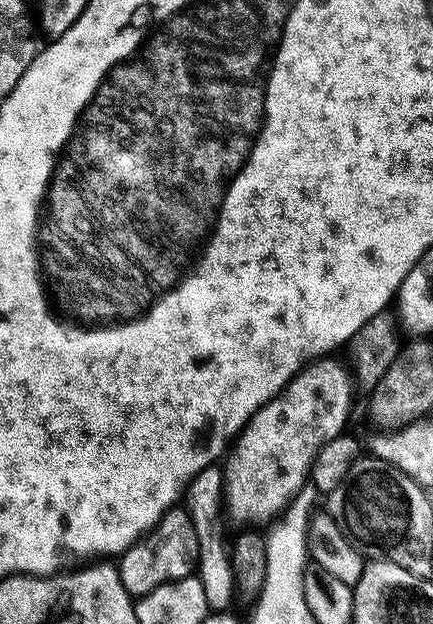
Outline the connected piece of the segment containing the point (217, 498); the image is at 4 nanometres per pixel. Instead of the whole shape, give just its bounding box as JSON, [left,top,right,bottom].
[187,465,235,608]

